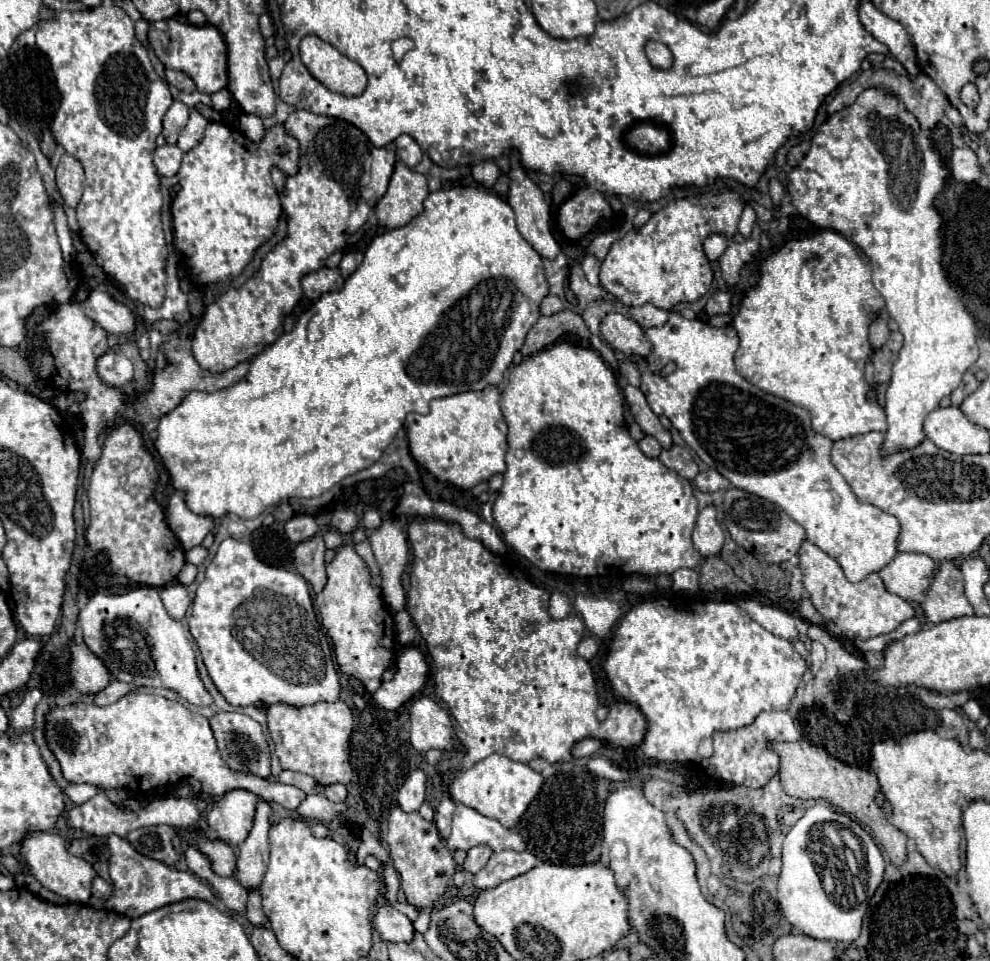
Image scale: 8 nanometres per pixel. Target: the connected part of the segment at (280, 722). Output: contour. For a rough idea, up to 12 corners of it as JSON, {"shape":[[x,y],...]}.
{"shape":[[273,704],[267,728],[285,770],[349,784],[353,710]]}

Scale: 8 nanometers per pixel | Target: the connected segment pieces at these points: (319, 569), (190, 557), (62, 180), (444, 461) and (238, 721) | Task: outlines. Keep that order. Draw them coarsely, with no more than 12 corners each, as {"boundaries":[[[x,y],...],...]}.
{"boundaries":[[[321,534],[297,544],[299,574],[321,592],[325,574],[325,542]],[[205,546],[191,548],[187,562],[199,566],[207,558]],[[63,154],[57,166],[57,188],[65,206],[79,204],[85,170]],[[495,386],[405,420],[411,456],[459,488],[505,472]],[[217,712],[211,728],[235,772],[271,776],[271,746],[259,722]]]}

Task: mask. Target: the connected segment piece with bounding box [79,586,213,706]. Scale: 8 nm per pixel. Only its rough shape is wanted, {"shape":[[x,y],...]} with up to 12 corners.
{"shape":[[157,588],[95,592],[79,622],[113,680],[213,702]]}

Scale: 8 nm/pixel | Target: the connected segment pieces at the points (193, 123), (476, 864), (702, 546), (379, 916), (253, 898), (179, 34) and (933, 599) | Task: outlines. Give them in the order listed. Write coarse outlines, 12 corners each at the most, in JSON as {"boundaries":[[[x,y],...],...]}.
{"boundaries":[[[191,110],[187,126],[179,134],[179,148],[193,150],[205,132],[207,120]],[[475,846],[467,852],[463,868],[477,872],[487,864],[493,850]],[[709,504],[697,516],[693,544],[705,556],[719,554],[725,536]],[[391,904],[377,910],[375,928],[385,942],[409,944],[413,922]],[[249,892],[247,918],[255,926],[267,922],[261,910],[261,896]],[[149,24],[157,58],[197,90],[227,88],[227,48],[213,26]],[[953,560],[937,570],[921,602],[933,624],[971,616]]]}

